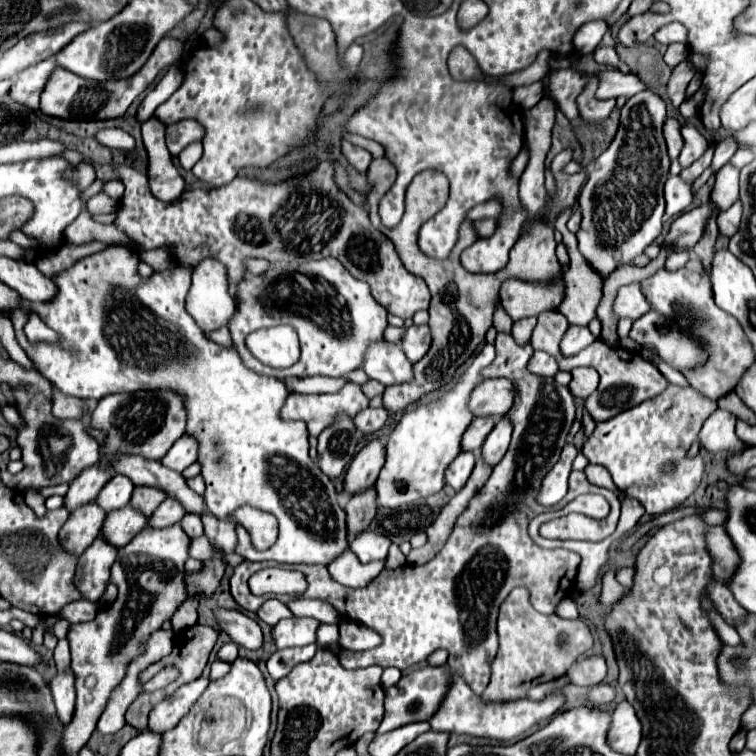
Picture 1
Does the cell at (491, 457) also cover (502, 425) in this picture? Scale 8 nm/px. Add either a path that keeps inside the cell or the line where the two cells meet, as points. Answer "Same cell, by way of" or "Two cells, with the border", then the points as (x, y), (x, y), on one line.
Same cell, by way of (498, 441)

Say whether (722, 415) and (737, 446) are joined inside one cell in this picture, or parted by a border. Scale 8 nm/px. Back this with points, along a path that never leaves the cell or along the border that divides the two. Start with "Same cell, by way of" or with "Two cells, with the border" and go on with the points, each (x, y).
Same cell, by way of (725, 431)

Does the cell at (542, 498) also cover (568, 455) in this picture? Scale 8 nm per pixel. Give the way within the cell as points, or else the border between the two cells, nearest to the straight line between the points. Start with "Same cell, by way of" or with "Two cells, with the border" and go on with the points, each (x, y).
Same cell, by way of (558, 487)

